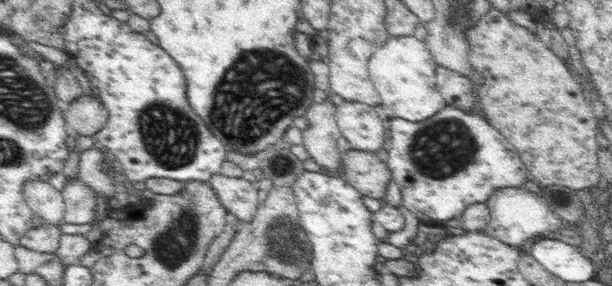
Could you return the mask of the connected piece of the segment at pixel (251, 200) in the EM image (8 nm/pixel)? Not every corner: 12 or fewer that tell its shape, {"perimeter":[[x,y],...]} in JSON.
{"perimeter":[[214,174],[208,183],[231,218],[253,220],[257,184]]}

